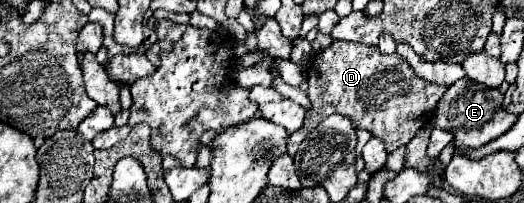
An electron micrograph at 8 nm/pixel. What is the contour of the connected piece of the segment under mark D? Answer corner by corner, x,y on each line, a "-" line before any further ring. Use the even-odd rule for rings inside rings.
334,40
334,44
330,48
316,54
316,58
308,70
308,86
310,86
308,96
312,100
312,110
306,112
304,126
298,132
290,134
288,154
296,154
300,142
304,140
304,128
310,128
310,130
316,128
318,122
322,122
330,114
348,116
356,128
374,132
374,136
386,144
386,150
394,152
396,148
408,144
410,138
432,120
438,100
448,90
448,86
434,84
434,82
428,82
428,80
422,80
420,76
416,76
412,66
398,54
382,54
378,50
378,46
362,46
360,42
342,42
342,40

